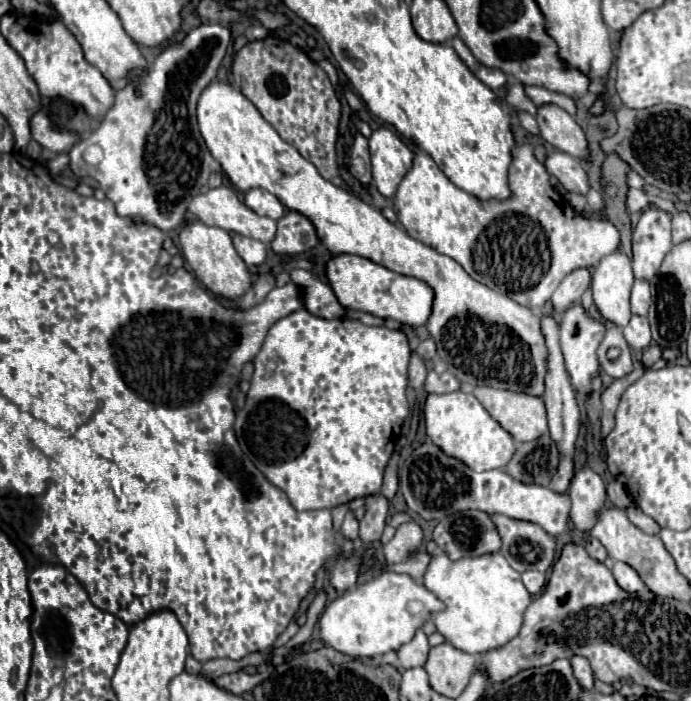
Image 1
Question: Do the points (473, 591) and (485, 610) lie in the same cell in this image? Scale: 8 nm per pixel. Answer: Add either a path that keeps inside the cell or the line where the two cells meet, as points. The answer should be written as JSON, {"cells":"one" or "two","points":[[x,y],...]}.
{"cells":"one","points":[[479,602]]}

